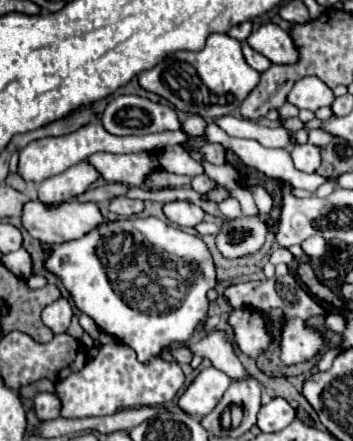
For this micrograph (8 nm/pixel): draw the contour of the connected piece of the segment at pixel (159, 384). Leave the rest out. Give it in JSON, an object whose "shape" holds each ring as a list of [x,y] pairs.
{"shape":[[[105,344],[99,354],[87,362],[79,372],[73,372],[55,386],[55,396],[61,400],[63,418],[85,418],[113,414],[117,408],[137,406],[161,406],[173,400],[183,386],[183,370],[179,364],[167,364],[157,358],[149,364],[141,364],[131,348],[125,344]]]}

